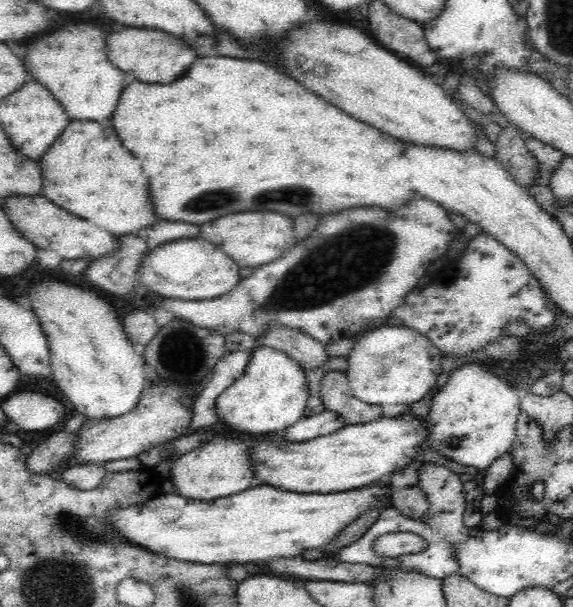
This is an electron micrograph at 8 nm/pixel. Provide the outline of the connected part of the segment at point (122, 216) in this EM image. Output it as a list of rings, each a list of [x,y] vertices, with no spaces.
[[[69,122],[59,140],[41,158],[41,194],[67,212],[121,237],[153,226],[157,216],[149,202],[149,186],[141,160],[123,148],[111,122]]]

